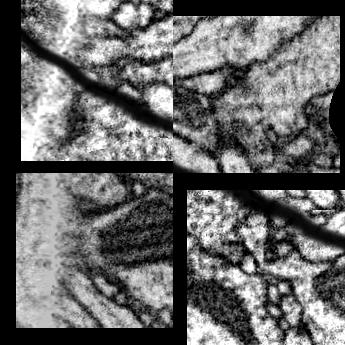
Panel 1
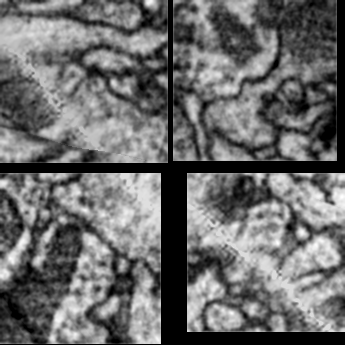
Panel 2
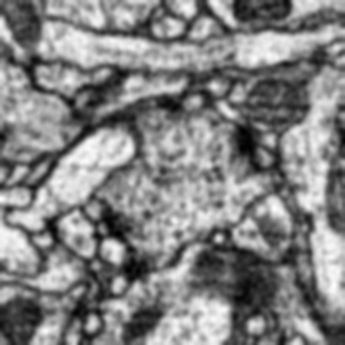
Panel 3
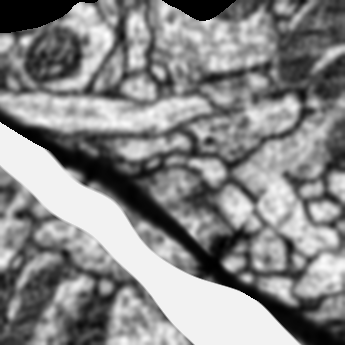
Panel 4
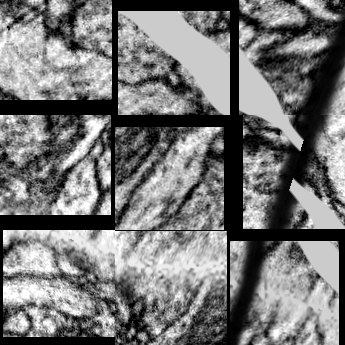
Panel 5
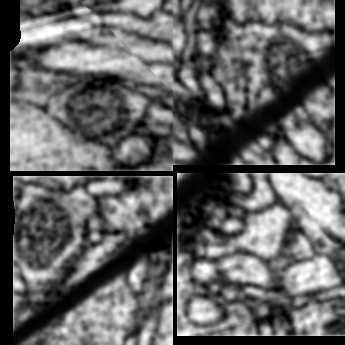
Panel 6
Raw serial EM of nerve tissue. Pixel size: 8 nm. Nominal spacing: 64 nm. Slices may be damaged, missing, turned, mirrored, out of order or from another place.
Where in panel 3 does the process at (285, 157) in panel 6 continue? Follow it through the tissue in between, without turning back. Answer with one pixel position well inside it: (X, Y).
(16, 197)

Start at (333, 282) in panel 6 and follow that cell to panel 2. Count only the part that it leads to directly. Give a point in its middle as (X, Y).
(323, 252)

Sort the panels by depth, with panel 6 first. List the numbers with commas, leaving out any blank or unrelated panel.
6, 2, 4, 3, 1, 5

